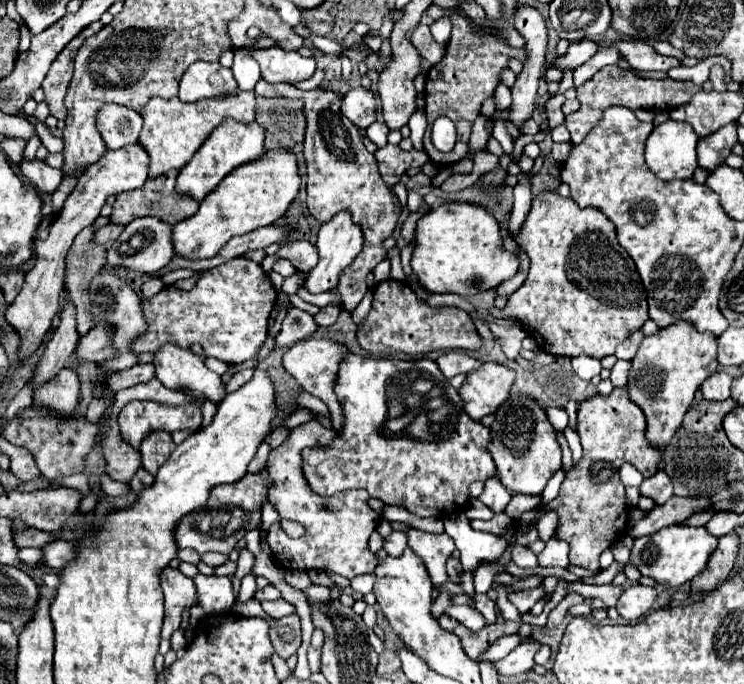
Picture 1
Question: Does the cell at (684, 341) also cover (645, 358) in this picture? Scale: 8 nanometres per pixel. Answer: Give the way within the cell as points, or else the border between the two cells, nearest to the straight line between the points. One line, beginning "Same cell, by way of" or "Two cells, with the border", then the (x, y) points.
Same cell, by way of (664, 346)

